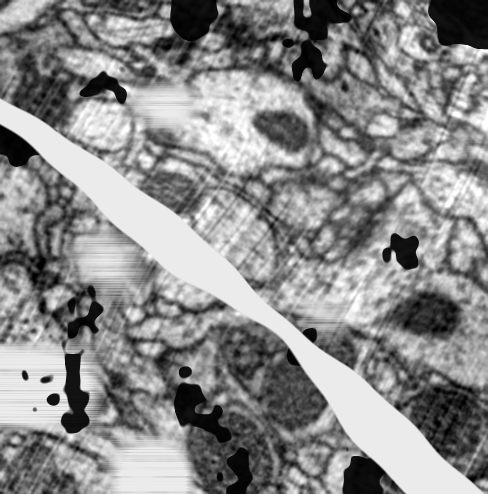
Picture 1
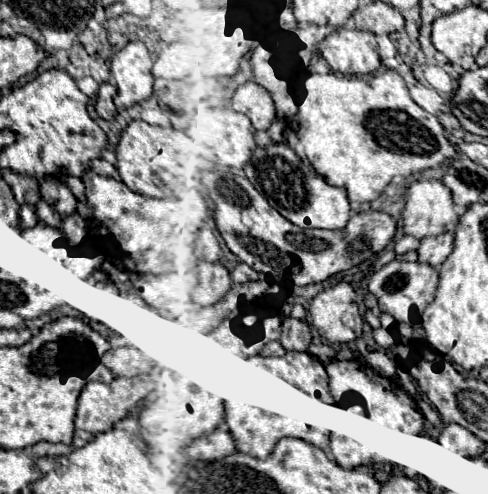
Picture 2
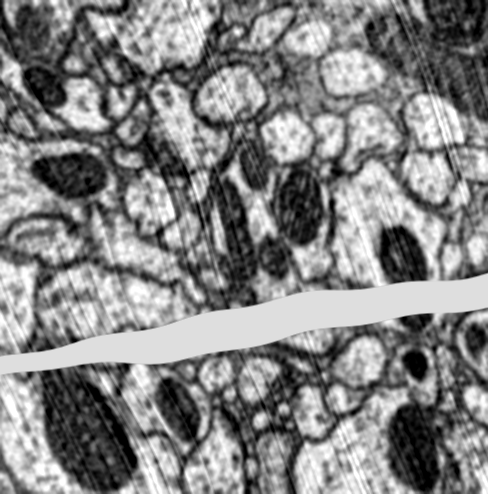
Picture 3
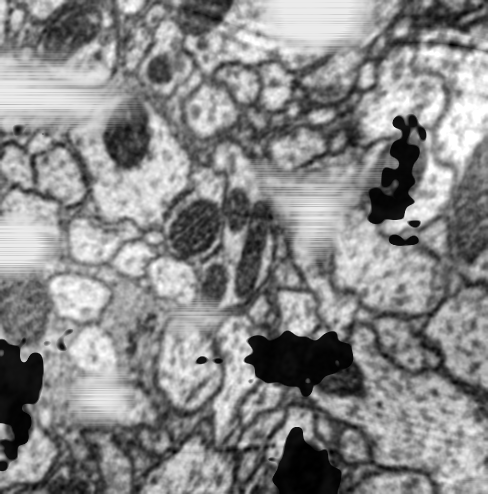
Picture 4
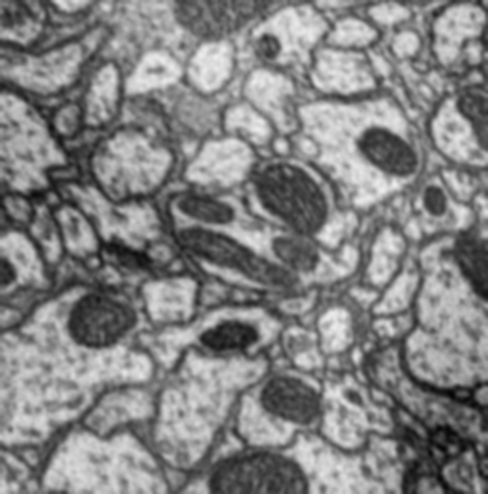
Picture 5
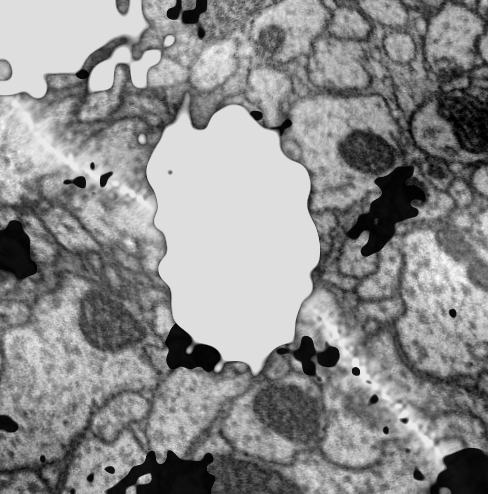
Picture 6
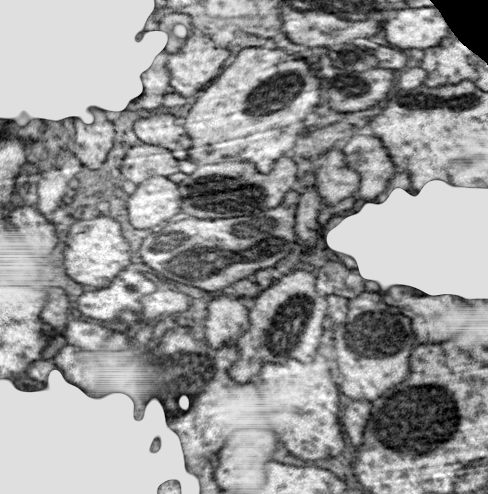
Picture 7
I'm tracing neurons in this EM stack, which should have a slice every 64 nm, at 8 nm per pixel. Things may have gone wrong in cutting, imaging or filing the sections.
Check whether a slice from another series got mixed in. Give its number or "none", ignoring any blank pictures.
1

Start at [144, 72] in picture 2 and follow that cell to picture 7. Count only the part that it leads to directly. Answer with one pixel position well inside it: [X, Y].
[39, 234]

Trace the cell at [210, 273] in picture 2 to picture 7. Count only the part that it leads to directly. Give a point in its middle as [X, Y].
[247, 289]

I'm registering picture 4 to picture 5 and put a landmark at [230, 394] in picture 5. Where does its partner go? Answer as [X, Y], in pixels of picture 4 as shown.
[381, 245]

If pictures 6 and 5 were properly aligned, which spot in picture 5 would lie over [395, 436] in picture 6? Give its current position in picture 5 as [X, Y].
[375, 427]

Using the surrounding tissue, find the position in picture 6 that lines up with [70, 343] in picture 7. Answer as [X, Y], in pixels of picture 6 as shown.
[41, 218]

